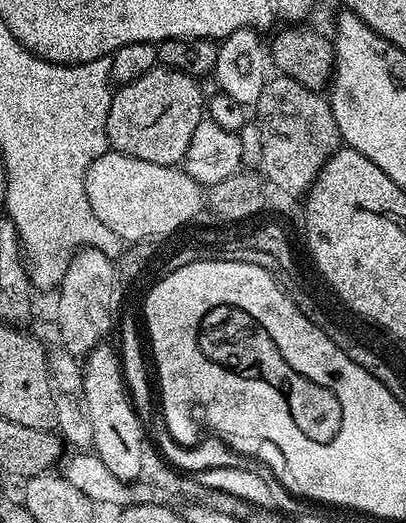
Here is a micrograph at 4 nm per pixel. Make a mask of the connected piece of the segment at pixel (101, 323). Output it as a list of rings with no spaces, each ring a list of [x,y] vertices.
[[[85,252],[77,257],[73,269],[65,279],[65,295],[56,293],[57,328],[61,331],[60,347],[76,358],[88,356],[92,348],[106,339],[109,331],[114,331],[111,322],[117,303],[116,284],[113,284],[113,272],[108,260],[97,252]]]

